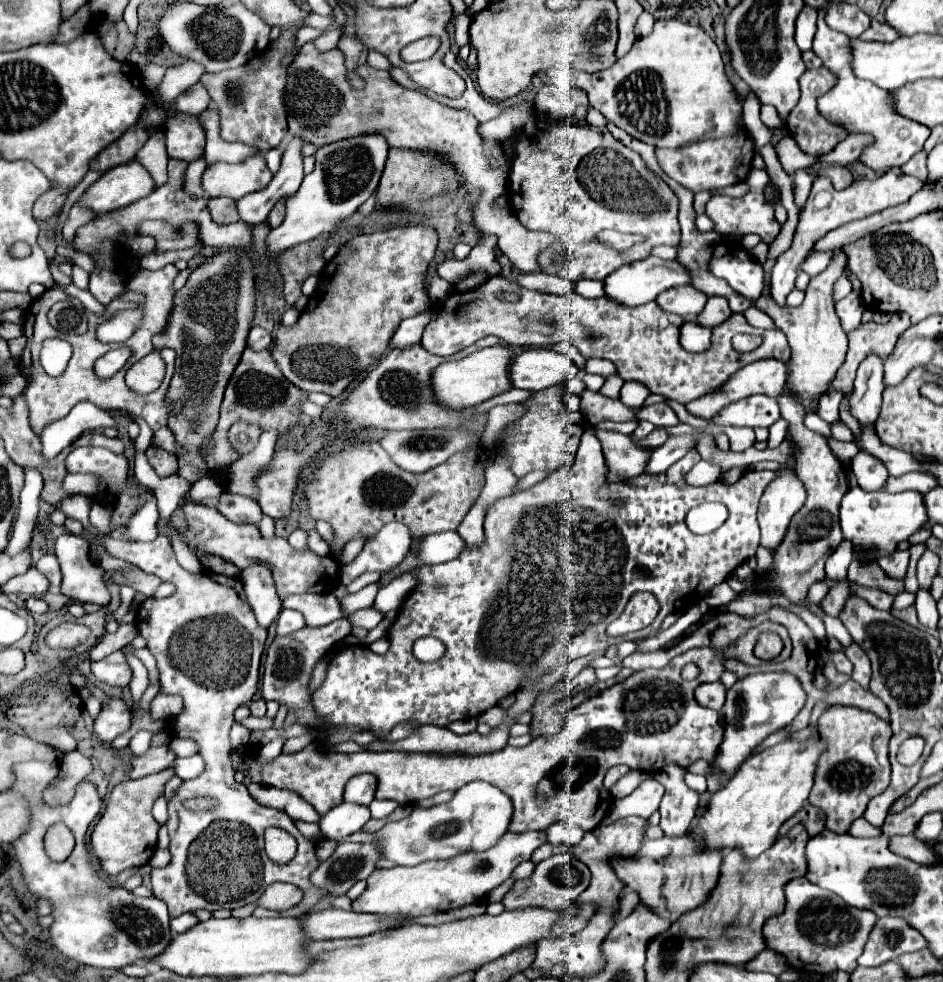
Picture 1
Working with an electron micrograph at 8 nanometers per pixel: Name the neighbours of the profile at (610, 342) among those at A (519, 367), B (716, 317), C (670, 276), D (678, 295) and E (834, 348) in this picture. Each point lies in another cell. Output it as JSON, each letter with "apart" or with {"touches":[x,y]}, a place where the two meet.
{"A":{"touches":[536,346]},"B":{"touches":[722,322]},"C":{"touches":[625,305]},"D":{"touches":[669,312]},"E":{"touches":[787,342]}}

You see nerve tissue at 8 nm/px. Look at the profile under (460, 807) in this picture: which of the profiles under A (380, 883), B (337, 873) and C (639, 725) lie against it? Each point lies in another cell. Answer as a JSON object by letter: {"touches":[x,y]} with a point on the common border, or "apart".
{"A":{"touches":[454,855]},"B":{"touches":[366,843]},"C":{"touches":[498,789]}}

